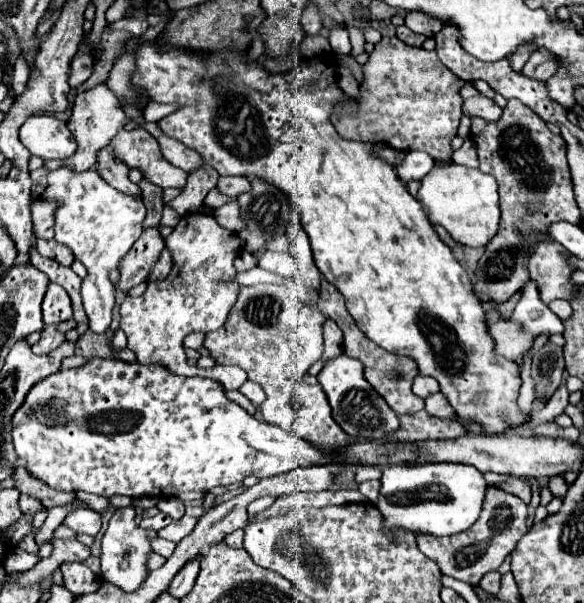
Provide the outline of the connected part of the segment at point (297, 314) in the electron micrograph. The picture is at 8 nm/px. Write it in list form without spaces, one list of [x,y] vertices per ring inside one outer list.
[[[279,284],[243,286],[225,324],[205,336],[205,348],[217,364],[241,366],[249,380],[263,386],[267,400],[261,404],[263,420],[281,428],[291,428],[295,410],[291,406],[293,390],[307,374],[309,366],[323,356],[323,322],[327,318],[287,294]]]

